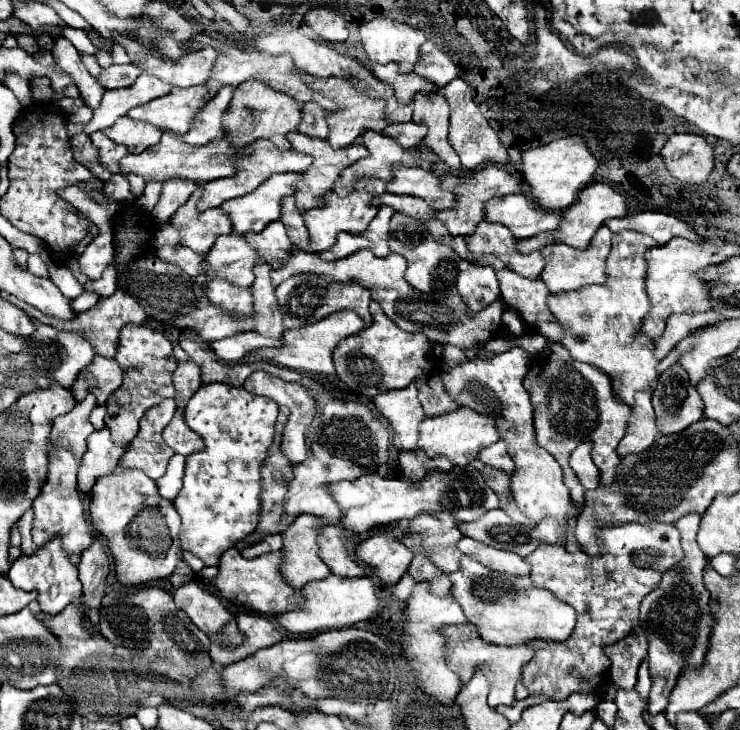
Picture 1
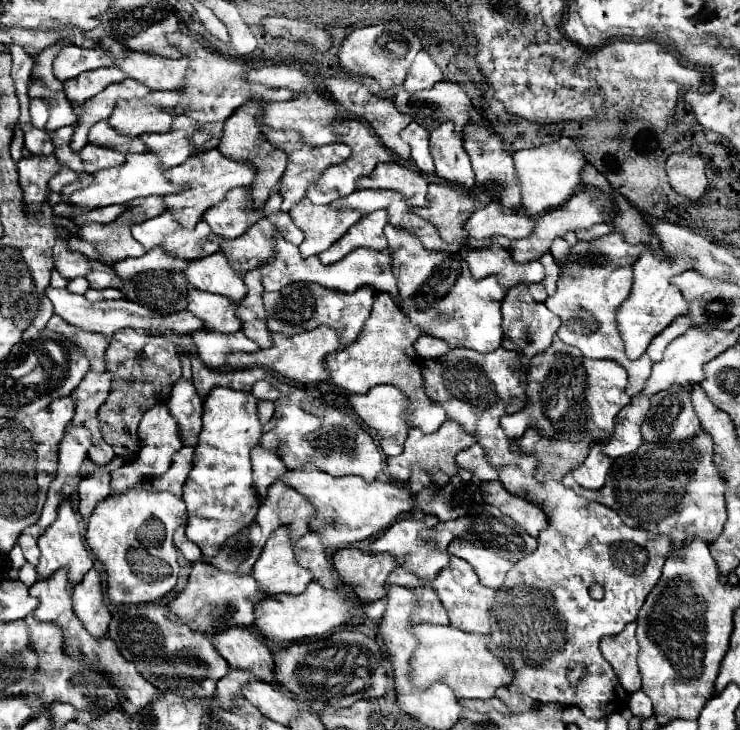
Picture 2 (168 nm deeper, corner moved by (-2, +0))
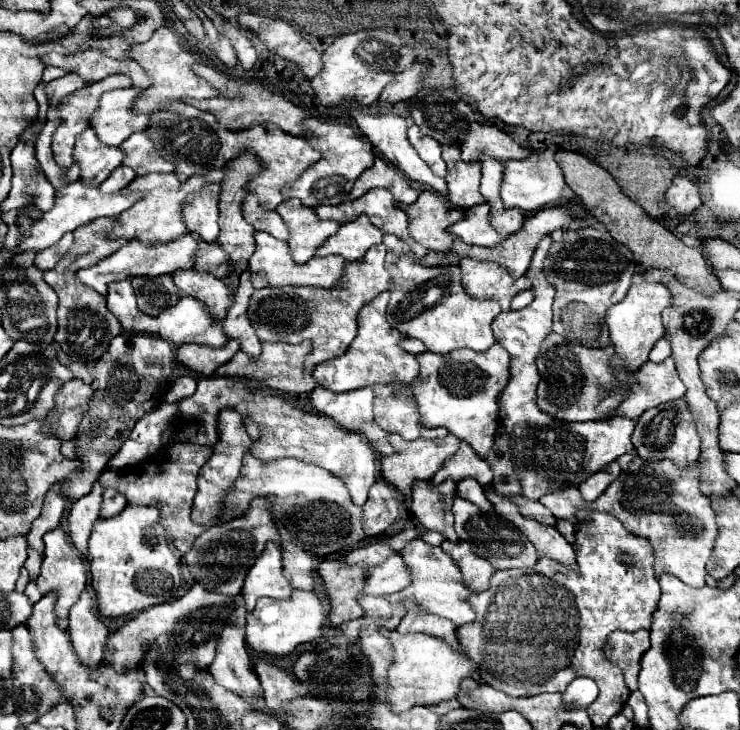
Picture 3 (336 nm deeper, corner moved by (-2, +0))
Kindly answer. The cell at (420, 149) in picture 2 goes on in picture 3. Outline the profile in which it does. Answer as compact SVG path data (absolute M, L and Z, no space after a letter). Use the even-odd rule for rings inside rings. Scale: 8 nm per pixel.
M409 126L409 140L413 144L413 148L419 152L421 160L433 170L433 174L437 176L445 176L445 162L441 158L441 144L425 134L421 134L419 126Z

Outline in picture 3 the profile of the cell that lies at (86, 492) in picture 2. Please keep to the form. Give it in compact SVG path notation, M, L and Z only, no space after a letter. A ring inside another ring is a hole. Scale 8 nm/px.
M99 482L93 486L91 494L79 498L69 512L67 524L69 524L69 538L73 546L79 550L83 558L87 558L87 540L93 530L93 524L99 520L99 506L101 506L101 492L103 488Z

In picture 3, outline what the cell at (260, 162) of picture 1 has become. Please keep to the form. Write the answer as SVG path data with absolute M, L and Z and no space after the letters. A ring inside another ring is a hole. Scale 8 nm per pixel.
M225 168L213 170L207 176L195 176L189 178L187 182L179 182L175 178L175 174L145 174L135 178L127 188L123 188L123 194L131 194L131 192L143 192L143 196L135 202L135 206L131 206L131 210L125 210L123 214L119 214L119 222L115 222L115 228L111 230L111 234L115 238L125 238L125 240L141 240L141 242L169 242L175 240L183 234L187 234L187 228L183 226L183 218L181 218L181 204L185 200L187 194L201 190L203 184L207 182L221 182Z

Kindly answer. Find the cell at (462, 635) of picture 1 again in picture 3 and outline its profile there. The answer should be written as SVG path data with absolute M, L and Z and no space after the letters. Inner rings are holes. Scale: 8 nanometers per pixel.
M383 632L393 646L393 662L387 670L387 704L391 712L401 714L413 706L427 706L439 700L455 698L459 692L459 682L465 676L471 676L475 670L473 662L461 652L453 652L447 642L439 638L431 638L427 634L399 634L399 632Z

